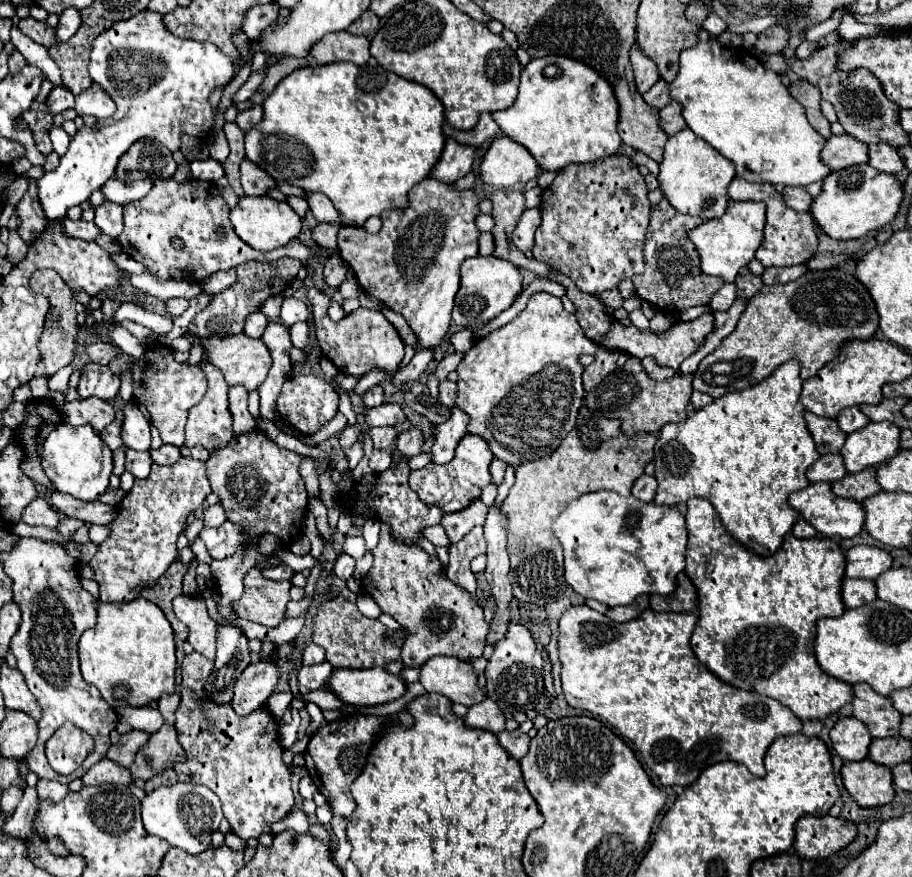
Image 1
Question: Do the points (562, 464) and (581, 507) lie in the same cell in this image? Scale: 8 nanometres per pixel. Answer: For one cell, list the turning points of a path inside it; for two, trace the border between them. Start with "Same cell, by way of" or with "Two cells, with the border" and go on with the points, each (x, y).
Two cells, with the border (558, 539), (554, 532), (554, 522), (566, 509), (566, 506), (573, 502), (573, 499), (601, 489), (613, 490), (619, 494)

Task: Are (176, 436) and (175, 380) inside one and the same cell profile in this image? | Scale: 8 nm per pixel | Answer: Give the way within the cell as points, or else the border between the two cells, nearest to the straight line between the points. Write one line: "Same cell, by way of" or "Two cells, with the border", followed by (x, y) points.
Same cell, by way of (167, 436)

